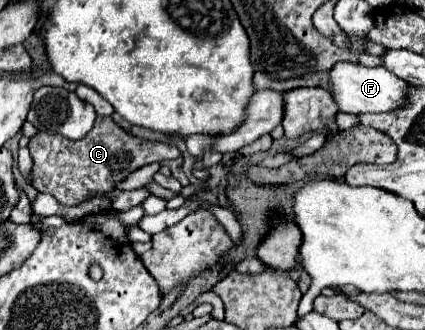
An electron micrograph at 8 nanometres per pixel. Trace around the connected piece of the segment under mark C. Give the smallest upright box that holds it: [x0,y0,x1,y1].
[30,115,180,205]

